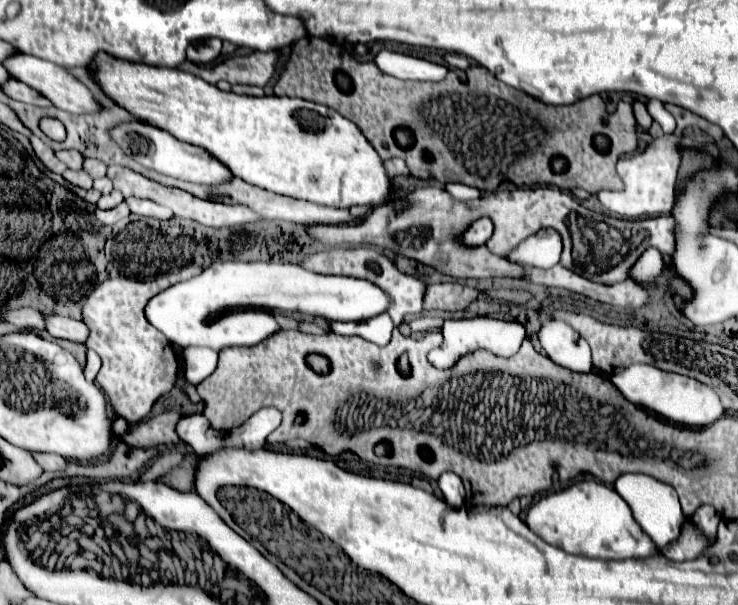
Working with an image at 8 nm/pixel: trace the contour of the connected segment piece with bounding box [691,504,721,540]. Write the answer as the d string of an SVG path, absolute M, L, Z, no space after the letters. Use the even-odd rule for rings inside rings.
M703 504L703 506L699 506L699 510L695 512L695 516L693 516L691 520L693 520L695 524L699 524L701 530L703 530L711 540L713 540L715 534L717 534L717 524L719 524L721 516L715 512L713 506Z

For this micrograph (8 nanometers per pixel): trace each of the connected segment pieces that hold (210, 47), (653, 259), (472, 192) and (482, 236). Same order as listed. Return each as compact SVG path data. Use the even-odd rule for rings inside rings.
M209 38L209 40L205 40L205 44L191 44L187 48L187 58L197 64L207 64L207 62L215 60L219 56L219 52L221 52L221 40Z
M650 247L646 250L645 258L639 258L635 266L629 272L629 280L637 284L647 284L655 286L657 278L661 275L663 268L666 266L662 254L656 248Z
M447 184L445 188L457 200L473 200L473 198L479 198L481 196L481 192L477 188L467 186L467 184Z
M479 218L469 224L469 228L463 232L463 246L483 246L489 236L493 234L493 222L489 218Z

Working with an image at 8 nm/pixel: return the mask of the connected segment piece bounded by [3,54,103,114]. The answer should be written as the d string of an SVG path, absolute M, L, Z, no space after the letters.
M19 54L19 56L13 56L9 60L3 62L3 66L11 72L13 78L29 84L31 88L35 88L37 92L41 92L43 96L47 96L59 110L65 110L65 112L71 112L71 114L87 114L87 112L99 112L99 108L103 108L91 94L91 90L81 82L77 80L67 68L63 66L57 66L57 64L51 64L47 60L41 60L41 58L35 58L35 56L27 56L27 54Z

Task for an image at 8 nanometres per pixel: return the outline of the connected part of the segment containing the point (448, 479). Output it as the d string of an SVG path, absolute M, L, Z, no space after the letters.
M443 472L437 480L441 492L443 492L443 498L445 502L451 506L451 508L459 508L465 500L465 488L463 488L463 482L457 474L453 472Z

